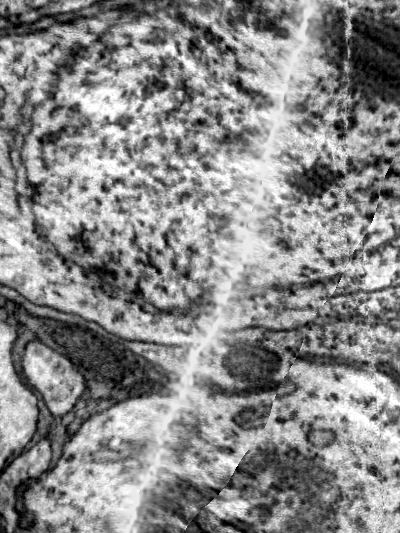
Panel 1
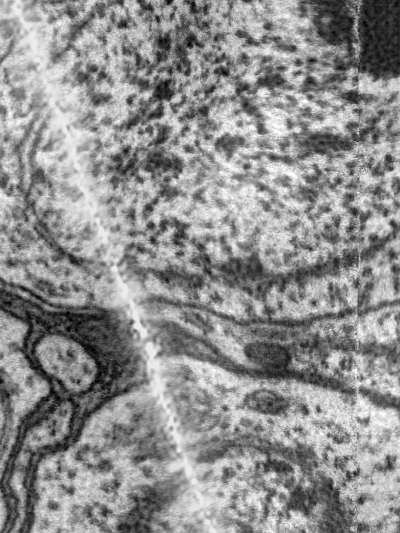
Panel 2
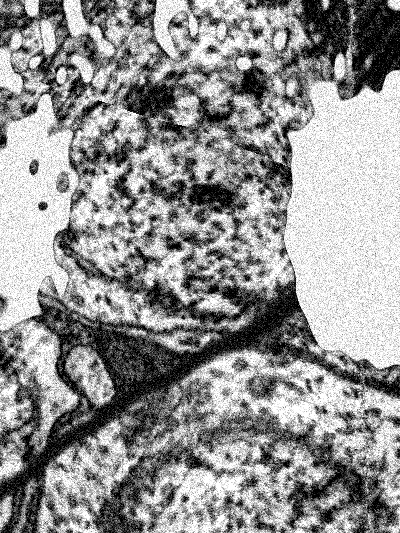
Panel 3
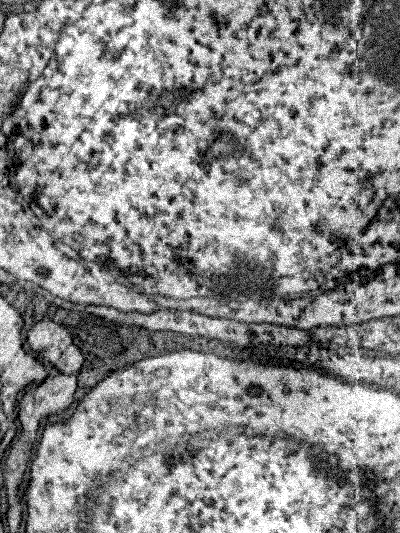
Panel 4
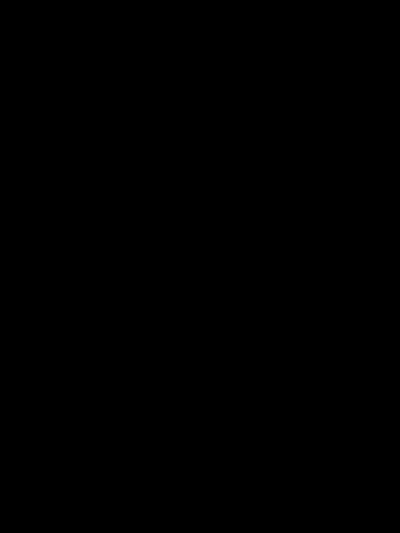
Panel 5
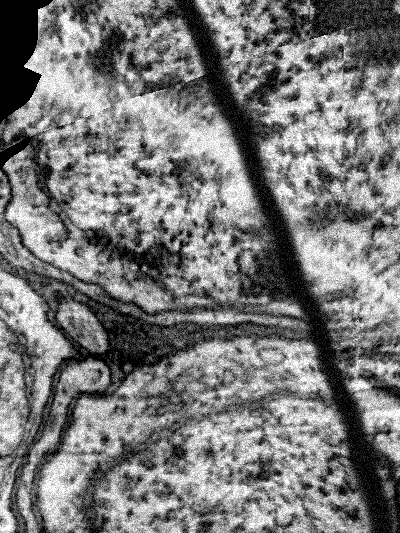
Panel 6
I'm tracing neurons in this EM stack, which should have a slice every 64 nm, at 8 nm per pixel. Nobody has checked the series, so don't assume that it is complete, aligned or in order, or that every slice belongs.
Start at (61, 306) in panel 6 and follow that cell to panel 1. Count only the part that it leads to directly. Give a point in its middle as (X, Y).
(49, 371)

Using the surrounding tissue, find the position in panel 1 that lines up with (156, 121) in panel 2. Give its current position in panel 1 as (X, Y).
(159, 145)

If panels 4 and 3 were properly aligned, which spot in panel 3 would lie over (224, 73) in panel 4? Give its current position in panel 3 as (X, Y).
(218, 68)

